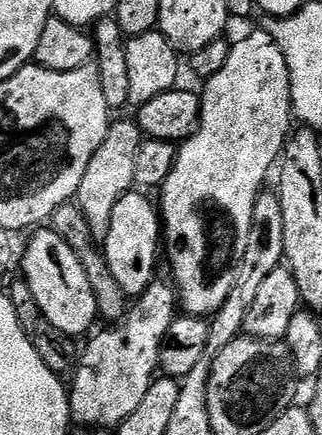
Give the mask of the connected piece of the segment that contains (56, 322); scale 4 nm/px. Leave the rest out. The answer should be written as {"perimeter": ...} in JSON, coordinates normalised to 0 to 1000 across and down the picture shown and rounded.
{"perimeter":[[[118,526],[96,540],[106,543],[84,554],[81,579],[68,586],[62,632],[99,664],[99,683],[112,683],[112,701],[124,701],[134,736],[165,759],[202,770],[239,775],[261,768],[289,747],[292,733],[307,731],[307,720],[286,655],[273,655],[242,579],[161,526]]]}

